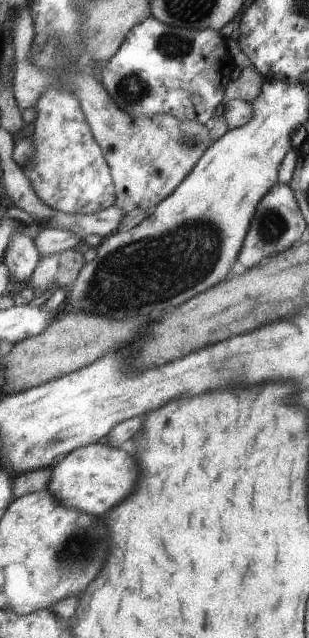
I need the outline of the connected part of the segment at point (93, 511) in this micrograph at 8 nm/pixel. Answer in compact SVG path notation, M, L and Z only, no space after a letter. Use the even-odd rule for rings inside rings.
M145 415L126 418L126 421L115 425L102 441L73 449L72 452L67 453L64 459L53 468L53 475L47 485L50 493L64 507L86 512L92 517L108 511L112 505L128 497L136 487L138 465L134 461L134 456L130 456L119 447L141 428L144 418Z

